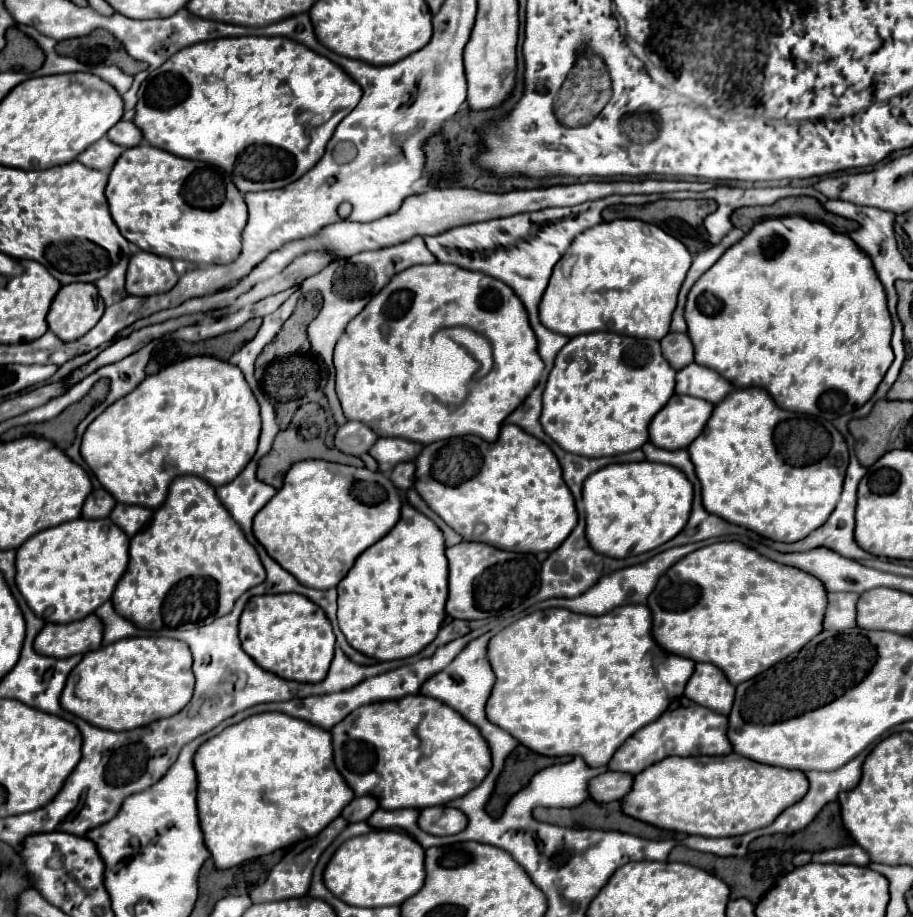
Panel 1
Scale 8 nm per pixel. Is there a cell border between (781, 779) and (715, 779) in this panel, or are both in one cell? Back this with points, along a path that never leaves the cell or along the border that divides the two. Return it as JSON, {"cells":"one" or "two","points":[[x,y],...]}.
{"cells":"one","points":[[742,763],[715,777]]}

